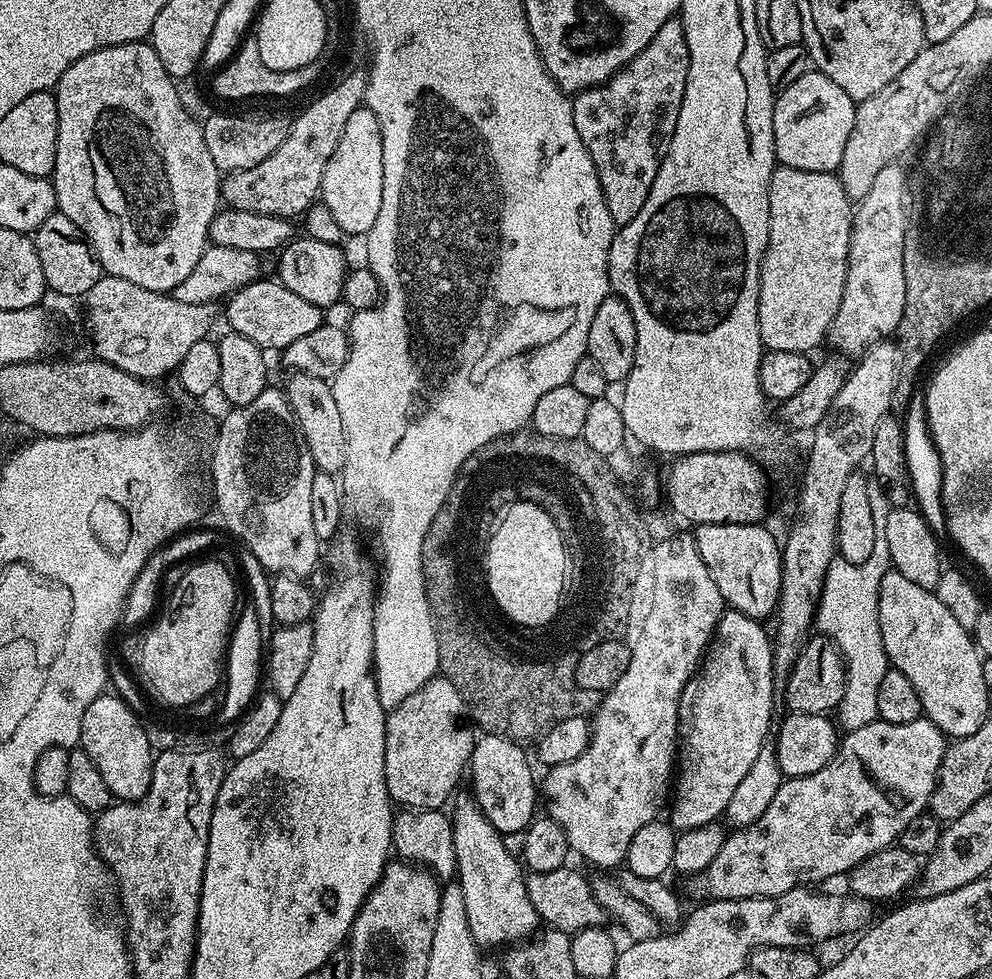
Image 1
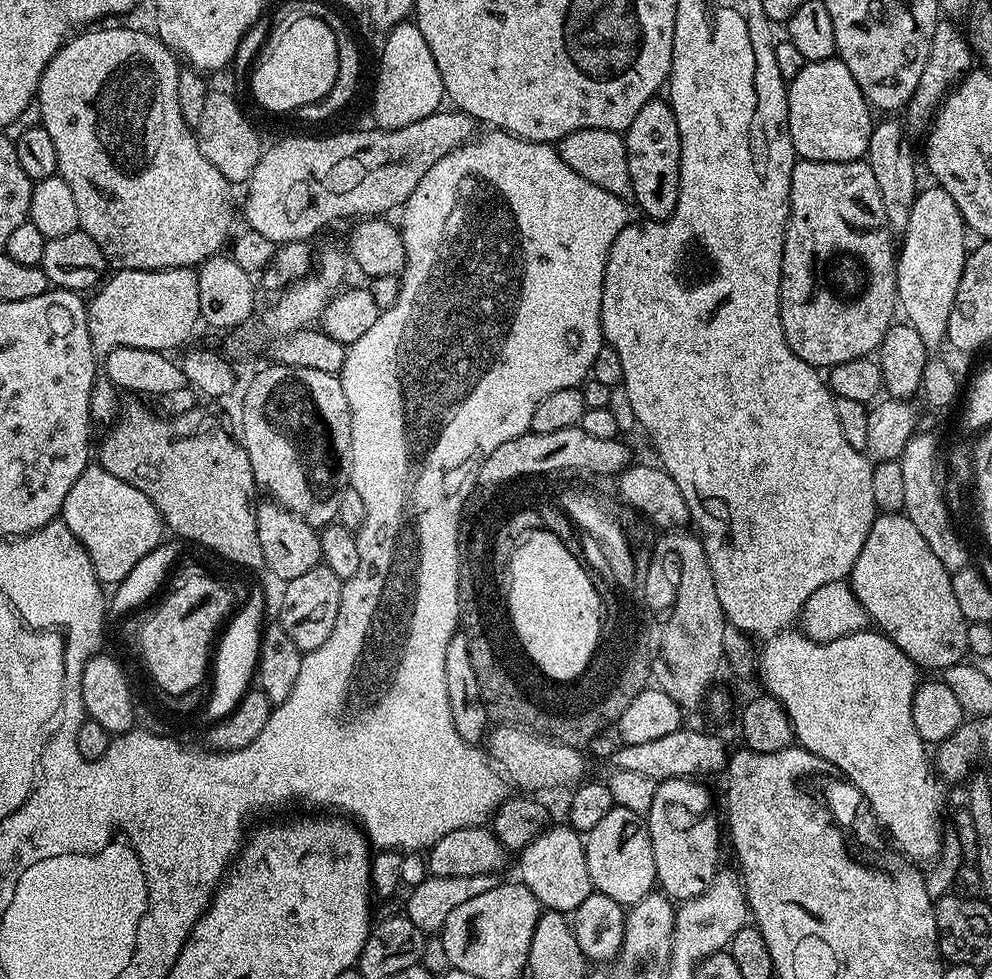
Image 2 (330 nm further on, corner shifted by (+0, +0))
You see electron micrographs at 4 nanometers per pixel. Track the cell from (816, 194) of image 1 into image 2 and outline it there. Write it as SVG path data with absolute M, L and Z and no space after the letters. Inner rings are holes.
M797 159L792 171L790 186L790 202L788 203L788 229L784 235L784 253L782 254L782 274L780 275L780 317L782 330L786 334L786 342L798 358L812 364L818 370L827 370L842 362L857 360L863 356L871 357L877 351L886 334L886 330L894 323L898 312L896 299L896 258L897 245L892 245L894 233L886 222L886 210L882 207L882 193L878 190L878 181L874 178L874 170L863 159L850 162L818 162L817 160Z

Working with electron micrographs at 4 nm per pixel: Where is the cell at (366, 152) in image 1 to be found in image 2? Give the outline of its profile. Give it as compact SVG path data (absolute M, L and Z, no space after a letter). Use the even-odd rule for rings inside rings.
M414 22L395 24L387 29L384 49L380 52L380 69L376 72L376 89L372 92L372 116L377 129L408 126L441 111L446 97L438 62Z

